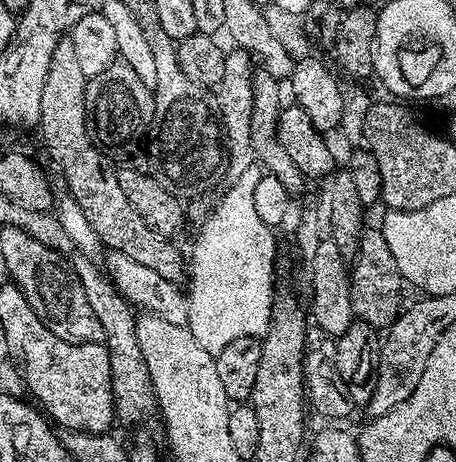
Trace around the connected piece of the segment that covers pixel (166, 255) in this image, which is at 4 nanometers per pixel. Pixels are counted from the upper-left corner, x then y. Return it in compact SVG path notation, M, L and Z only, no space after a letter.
M62 38L58 46L54 46L54 54L50 58L50 74L46 74L46 86L42 86L42 106L38 131L44 139L44 148L60 160L60 168L68 182L67 191L82 206L82 214L94 226L100 236L101 245L113 252L125 252L134 262L142 266L150 266L162 274L164 280L183 281L186 276L186 256L172 245L173 241L155 228L151 228L130 206L130 198L126 198L126 190L117 184L112 172L100 164L100 156L92 152L88 140L84 140L83 116L83 76L74 50L74 42L70 38Z

